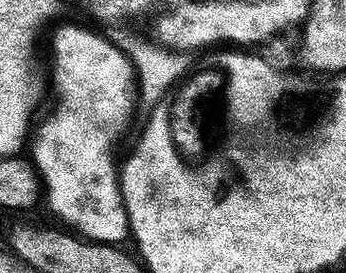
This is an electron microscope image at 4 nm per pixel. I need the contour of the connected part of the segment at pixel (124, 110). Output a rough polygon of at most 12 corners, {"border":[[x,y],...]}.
{"border":[[55,30],[58,105],[32,136],[45,207],[79,237],[130,236],[114,147],[136,69]]}

